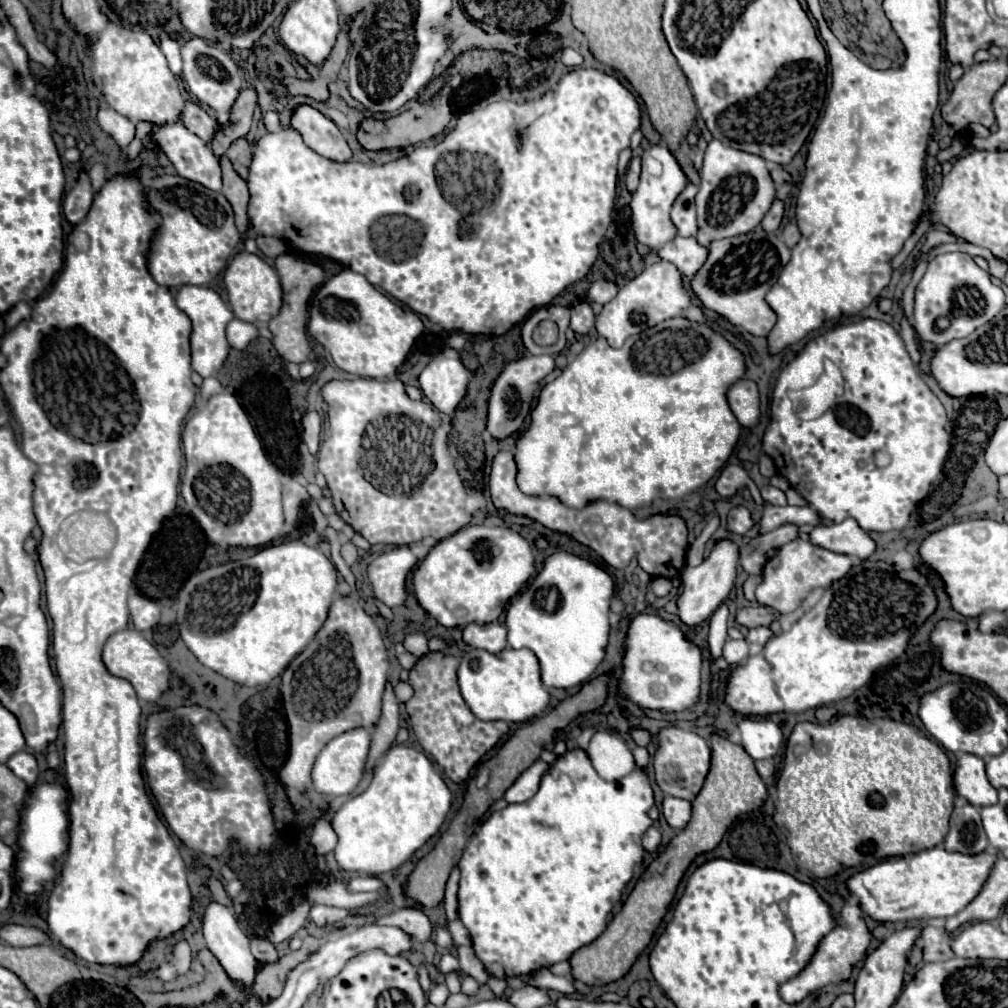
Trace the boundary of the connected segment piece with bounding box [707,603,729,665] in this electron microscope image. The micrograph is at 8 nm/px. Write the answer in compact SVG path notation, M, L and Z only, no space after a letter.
M723 603L713 615L711 615L711 627L709 627L709 649L711 649L711 665L721 657L723 643L727 639L727 619L729 619L729 609Z

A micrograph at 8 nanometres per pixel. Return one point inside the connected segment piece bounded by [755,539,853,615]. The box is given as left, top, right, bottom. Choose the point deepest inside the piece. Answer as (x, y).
(799, 567)

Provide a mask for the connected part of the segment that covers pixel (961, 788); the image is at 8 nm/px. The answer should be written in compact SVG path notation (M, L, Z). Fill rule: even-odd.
M965 753L957 759L953 782L957 795L965 797L975 807L997 803L997 789L989 783L985 761L977 755Z

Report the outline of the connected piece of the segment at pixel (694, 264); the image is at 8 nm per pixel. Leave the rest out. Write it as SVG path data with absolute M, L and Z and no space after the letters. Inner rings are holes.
M675 237L665 247L661 247L657 253L661 259L677 265L677 269L687 279L693 279L697 275L697 269L701 269L701 265L707 261L707 255L709 255L709 251L705 247L701 247L695 241L695 237L689 237L689 239Z

